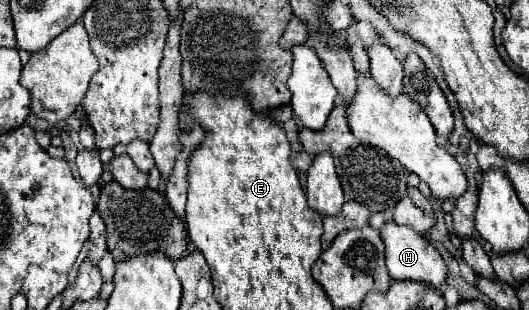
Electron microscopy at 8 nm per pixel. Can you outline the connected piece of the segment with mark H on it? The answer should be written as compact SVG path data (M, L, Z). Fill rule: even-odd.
M385 221L385 225L379 229L381 239L385 243L385 263L389 269L389 275L397 281L411 279L411 281L423 281L431 283L435 289L441 289L445 279L447 279L447 267L445 261L441 259L439 251L429 243L423 235L415 233L411 227L397 225L395 221Z

